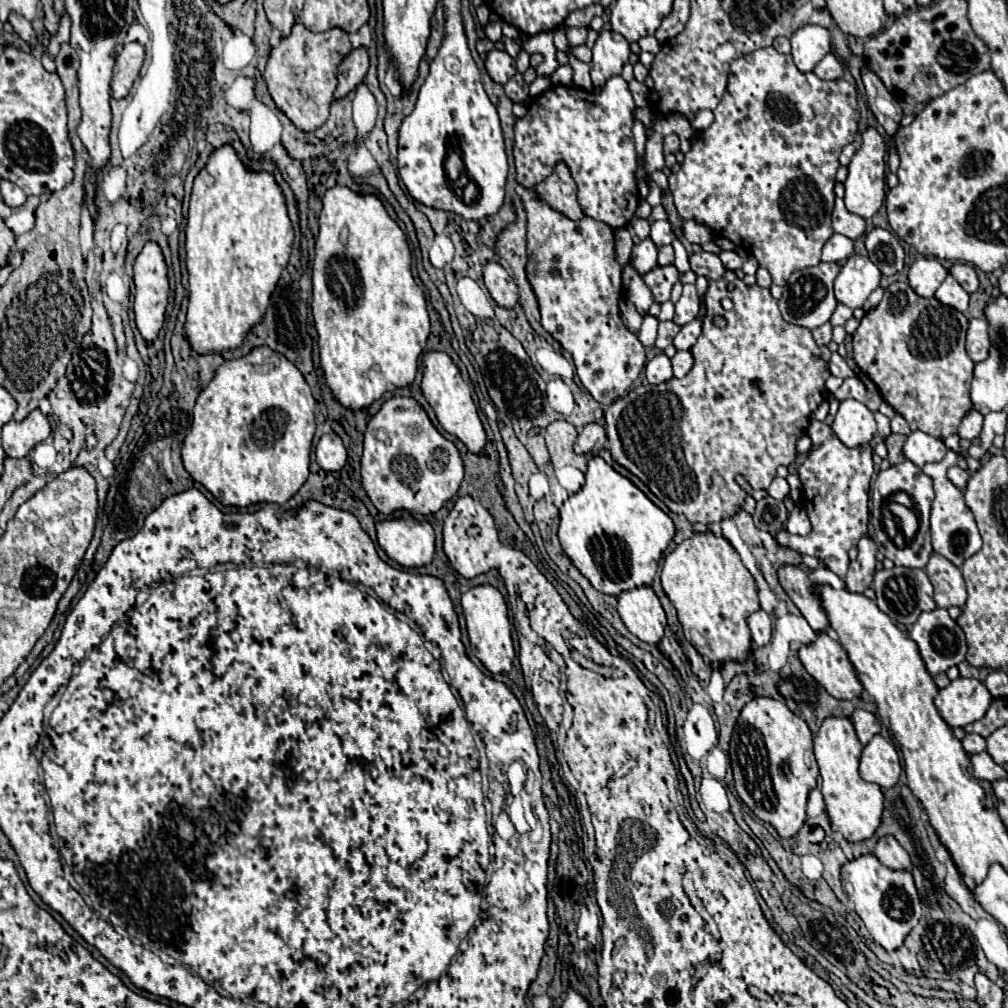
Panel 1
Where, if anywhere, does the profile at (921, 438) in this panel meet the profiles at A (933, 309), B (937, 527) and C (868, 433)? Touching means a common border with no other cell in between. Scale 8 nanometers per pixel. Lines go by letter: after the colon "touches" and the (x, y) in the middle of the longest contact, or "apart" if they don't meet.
A: touches (928, 433)
B: touches (935, 461)
C: apart

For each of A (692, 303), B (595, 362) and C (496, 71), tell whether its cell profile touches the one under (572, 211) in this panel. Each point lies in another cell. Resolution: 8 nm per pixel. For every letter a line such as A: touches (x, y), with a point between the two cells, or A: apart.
A: apart
B: touches (554, 208)
C: apart

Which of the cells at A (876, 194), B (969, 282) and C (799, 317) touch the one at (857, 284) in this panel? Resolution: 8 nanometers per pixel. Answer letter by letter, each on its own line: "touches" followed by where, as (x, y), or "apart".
A: apart
B: apart
C: touches (833, 285)

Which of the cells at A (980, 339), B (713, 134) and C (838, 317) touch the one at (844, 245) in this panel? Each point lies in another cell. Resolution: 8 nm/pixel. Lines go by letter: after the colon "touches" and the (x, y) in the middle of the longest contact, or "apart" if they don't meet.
A: apart
B: touches (824, 245)
C: apart

